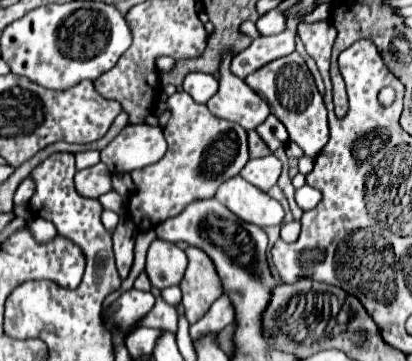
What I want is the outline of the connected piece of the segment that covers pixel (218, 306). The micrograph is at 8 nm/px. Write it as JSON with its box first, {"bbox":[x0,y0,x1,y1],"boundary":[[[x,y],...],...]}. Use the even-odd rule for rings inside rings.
{"bbox":[190,295,236,341],"boundary":[[[222,295],[220,299],[214,301],[214,305],[210,307],[210,311],[194,325],[190,325],[190,337],[192,341],[200,341],[206,335],[214,335],[218,331],[222,331],[226,325],[234,323],[236,319],[236,309],[230,301],[228,295]]]}

